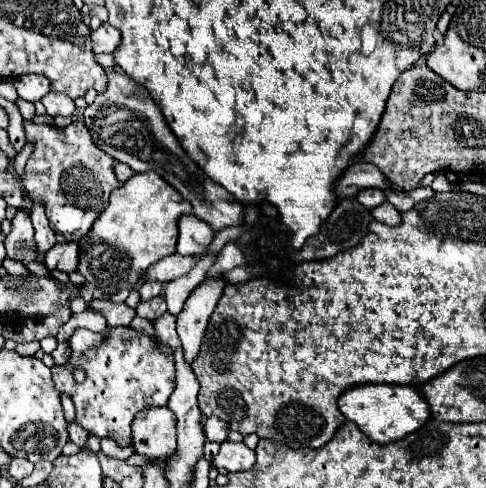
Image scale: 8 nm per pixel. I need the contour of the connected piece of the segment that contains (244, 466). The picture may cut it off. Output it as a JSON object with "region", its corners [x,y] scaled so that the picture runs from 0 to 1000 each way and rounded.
{"region":[[[461,904],[453,912],[453,928],[432,945],[444,961],[465,965],[510,965],[527,949],[527,932],[519,920],[510,920],[502,908],[477,908]]]}

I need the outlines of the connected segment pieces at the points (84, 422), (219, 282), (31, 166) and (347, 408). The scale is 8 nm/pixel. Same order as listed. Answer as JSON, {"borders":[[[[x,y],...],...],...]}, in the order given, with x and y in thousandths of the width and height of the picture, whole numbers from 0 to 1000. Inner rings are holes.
{"borders":[[[[226,670],[218,682],[156,674],[140,699],[148,723],[136,752],[111,752],[115,793],[144,809],[156,834],[156,867],[185,891],[235,900],[247,916],[272,908],[267,867],[300,834],[342,830],[358,801],[358,740],[337,727],[313,695],[276,682],[267,670]],[[169,752],[177,777],[156,785],[148,756]]],[[[457,564],[436,568],[436,572],[420,572],[391,600],[391,609],[379,621],[379,633],[366,641],[362,678],[374,699],[379,732],[387,744],[395,744],[412,719],[428,654],[449,621],[449,613],[457,609],[461,588],[465,588],[465,572]]],[[[49,248],[49,273],[53,293],[70,297],[45,363],[53,400],[66,416],[91,420],[111,477],[132,482],[136,494],[165,494],[222,424],[226,395],[247,379],[235,359],[235,326],[193,297],[181,264],[165,248],[152,248],[132,264]]],[[[753,785],[745,793],[724,793],[720,801],[695,814],[695,838],[716,863],[728,863],[753,895],[778,908],[819,904],[831,891],[860,883],[885,859],[881,826],[868,818],[860,797],[844,789],[819,793],[819,789],[774,789],[774,785],[757,789]]]]}

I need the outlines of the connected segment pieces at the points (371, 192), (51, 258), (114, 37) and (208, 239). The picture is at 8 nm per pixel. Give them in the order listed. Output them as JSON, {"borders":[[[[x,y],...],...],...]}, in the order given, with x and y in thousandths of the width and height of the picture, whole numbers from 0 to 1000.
{"borders":[[[[770,383],[741,391],[733,404],[737,404],[737,416],[745,416],[745,424],[753,424],[753,428],[770,428],[770,424],[790,416],[790,395],[782,387],[770,387]]],[[[115,498],[95,518],[95,547],[128,559],[160,555],[160,498]]],[[[214,47],[206,51],[206,59],[198,59],[189,68],[189,105],[202,113],[202,109],[235,109],[247,92],[251,76],[247,68],[226,51],[226,47]]],[[[399,441],[370,445],[366,465],[370,465],[370,486],[366,486],[362,518],[395,531],[420,527],[436,498],[440,473]]]]}

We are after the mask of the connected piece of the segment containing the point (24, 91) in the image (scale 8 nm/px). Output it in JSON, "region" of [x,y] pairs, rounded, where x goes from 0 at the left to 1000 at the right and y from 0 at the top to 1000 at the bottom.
{"region":[[[45,154],[29,162],[29,178],[49,207],[74,211],[103,186],[103,166],[86,154]]]}

